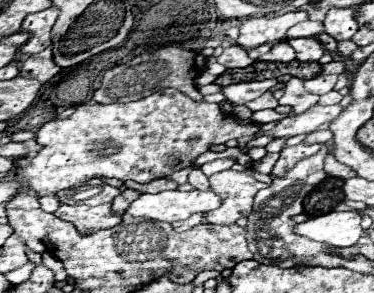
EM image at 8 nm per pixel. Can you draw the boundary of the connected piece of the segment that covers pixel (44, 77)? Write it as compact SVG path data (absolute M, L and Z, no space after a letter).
M47 48L41 54L33 54L33 56L25 58L21 62L21 72L19 74L23 78L33 78L41 84L47 84L57 72L59 72L59 66L55 66L55 62L53 62L51 48Z

